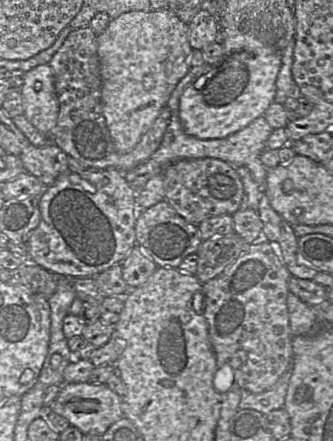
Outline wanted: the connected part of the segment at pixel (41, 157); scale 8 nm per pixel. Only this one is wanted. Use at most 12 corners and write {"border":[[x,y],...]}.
{"border":[[52,142],[19,155],[25,171],[45,186],[81,165]]}

